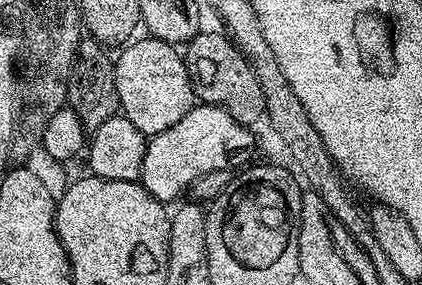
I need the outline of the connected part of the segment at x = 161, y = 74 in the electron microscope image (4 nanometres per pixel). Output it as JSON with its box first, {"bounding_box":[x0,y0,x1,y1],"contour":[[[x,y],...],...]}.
{"bounding_box":[114,37,197,137],"contour":[[[154,37],[146,38],[136,38],[130,45],[124,46],[120,50],[124,51],[120,53],[119,59],[117,55],[114,64],[115,88],[122,114],[126,115],[129,121],[133,121],[133,125],[137,125],[137,129],[141,129],[143,135],[150,137],[169,129],[169,125],[177,125],[177,121],[181,121],[181,117],[185,117],[185,113],[189,113],[189,109],[196,106],[197,100],[191,87],[184,56],[180,52],[178,55],[175,52],[178,50],[172,44]]]}

